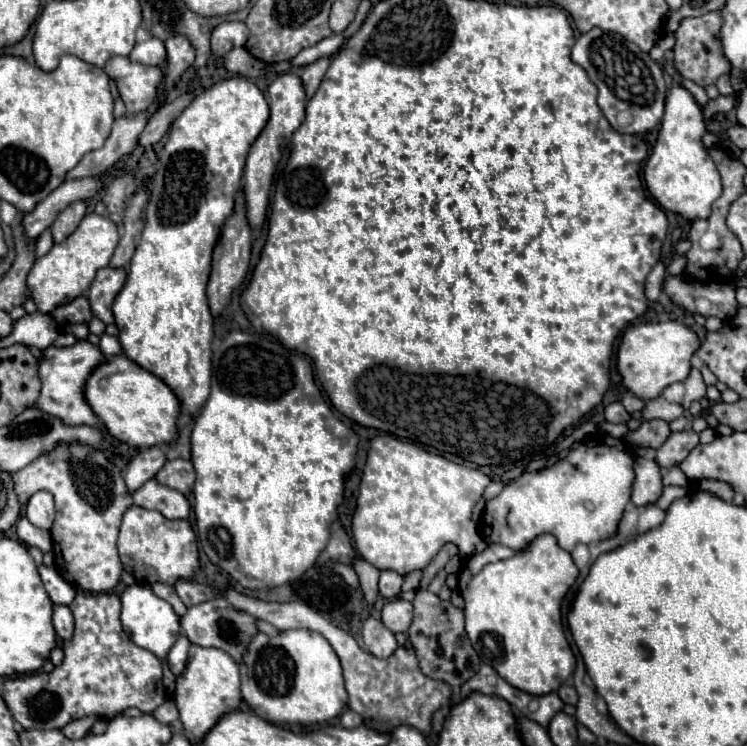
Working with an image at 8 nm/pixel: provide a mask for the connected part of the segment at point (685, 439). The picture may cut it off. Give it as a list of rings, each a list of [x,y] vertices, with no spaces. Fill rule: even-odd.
[[[678,431],[672,433],[666,443],[656,451],[656,461],[660,467],[674,467],[678,465],[696,445],[700,443],[700,437],[696,431]]]

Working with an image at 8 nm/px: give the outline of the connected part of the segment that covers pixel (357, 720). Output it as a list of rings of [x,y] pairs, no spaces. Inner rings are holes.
[[[346,709],[346,711],[342,713],[342,717],[340,717],[340,723],[342,723],[342,727],[346,727],[346,729],[354,729],[354,727],[360,727],[360,725],[362,725],[362,717],[356,715],[354,711]]]

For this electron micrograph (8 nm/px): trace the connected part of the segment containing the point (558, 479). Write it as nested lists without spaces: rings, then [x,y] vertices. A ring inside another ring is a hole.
[[[604,435],[602,439],[584,441],[578,449],[574,449],[566,459],[562,459],[554,467],[524,473],[520,479],[506,485],[496,499],[488,501],[480,519],[480,535],[486,543],[500,543],[514,551],[526,549],[542,533],[552,533],[558,539],[558,545],[566,551],[572,551],[578,543],[590,545],[602,539],[610,539],[616,535],[624,507],[630,501],[634,483],[632,465],[634,457],[628,453],[628,447],[622,445],[622,441],[610,435]]]

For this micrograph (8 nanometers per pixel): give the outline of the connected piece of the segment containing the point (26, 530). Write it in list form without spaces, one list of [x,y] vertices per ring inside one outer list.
[[[20,517],[16,523],[16,531],[22,543],[30,545],[30,547],[38,547],[42,553],[48,553],[52,549],[52,537],[48,531],[34,527],[26,517]]]

